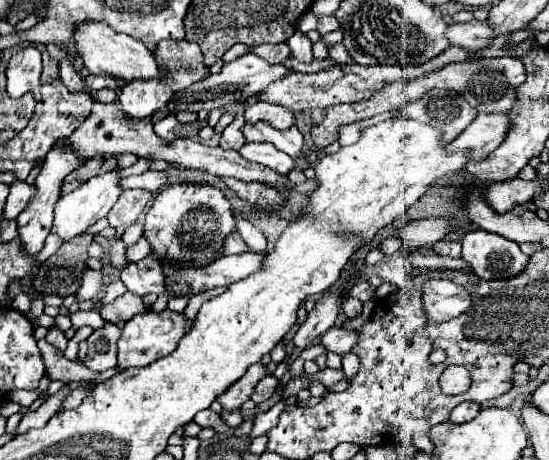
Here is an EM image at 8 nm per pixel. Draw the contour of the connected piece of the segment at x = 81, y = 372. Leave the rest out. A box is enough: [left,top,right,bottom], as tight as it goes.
[38,340,116,384]

